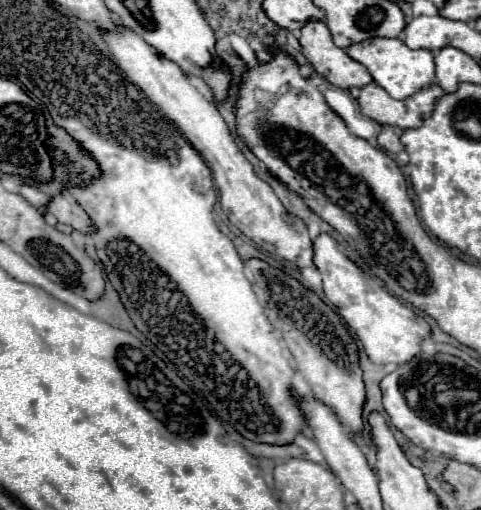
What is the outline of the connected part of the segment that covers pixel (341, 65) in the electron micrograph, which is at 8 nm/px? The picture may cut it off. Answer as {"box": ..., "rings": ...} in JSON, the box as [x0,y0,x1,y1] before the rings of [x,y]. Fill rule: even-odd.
{"box":[299,20,373,90],"rings":[[[309,20],[301,28],[299,44],[301,44],[305,58],[333,86],[349,90],[351,86],[361,88],[361,86],[367,86],[373,82],[371,74],[367,72],[367,68],[363,64],[349,58],[343,48],[337,48],[333,44],[325,22]]]}

